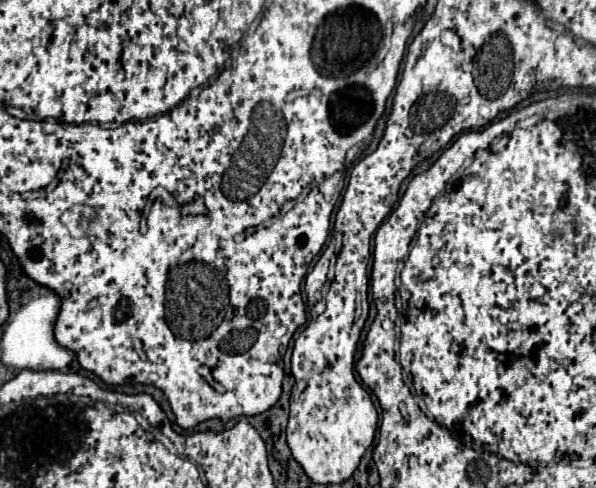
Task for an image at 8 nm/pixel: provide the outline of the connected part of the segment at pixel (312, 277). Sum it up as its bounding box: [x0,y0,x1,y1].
[305,238,335,305]

